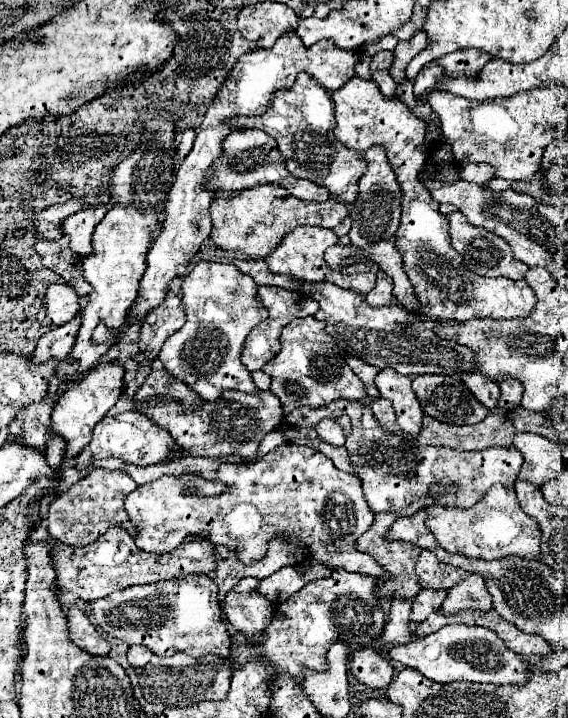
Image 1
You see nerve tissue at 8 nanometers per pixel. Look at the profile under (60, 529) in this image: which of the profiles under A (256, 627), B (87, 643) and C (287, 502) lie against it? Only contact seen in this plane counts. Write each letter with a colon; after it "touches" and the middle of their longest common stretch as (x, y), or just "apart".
A: apart
B: apart
C: touches (126, 510)

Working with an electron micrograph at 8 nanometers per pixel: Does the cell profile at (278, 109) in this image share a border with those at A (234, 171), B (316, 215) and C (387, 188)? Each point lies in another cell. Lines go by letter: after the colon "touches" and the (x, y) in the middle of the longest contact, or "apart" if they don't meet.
A: touches (284, 159)
B: touches (341, 200)
C: touches (360, 176)

